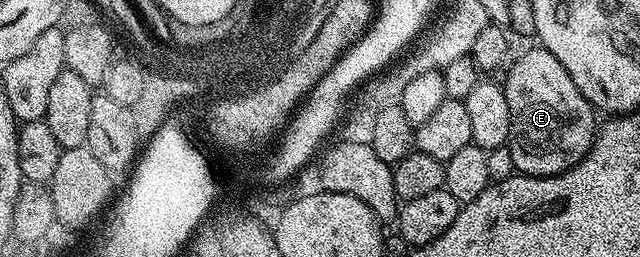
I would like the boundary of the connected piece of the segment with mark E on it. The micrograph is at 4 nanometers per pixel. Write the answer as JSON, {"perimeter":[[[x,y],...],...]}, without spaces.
{"perimeter":[[[534,48],[512,63],[507,81],[502,82],[511,116],[509,148],[516,174],[552,177],[574,167],[591,149],[597,132],[597,113],[555,56],[548,49]]]}

